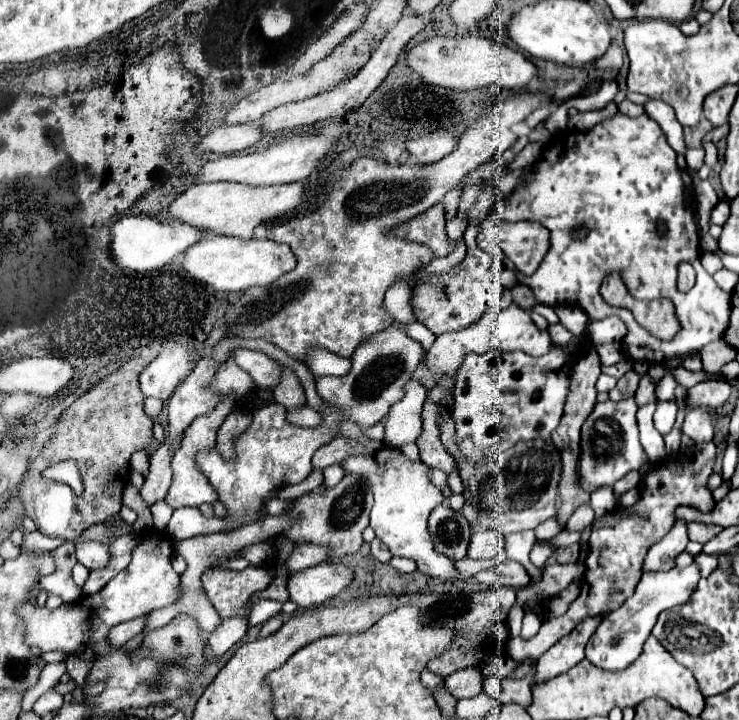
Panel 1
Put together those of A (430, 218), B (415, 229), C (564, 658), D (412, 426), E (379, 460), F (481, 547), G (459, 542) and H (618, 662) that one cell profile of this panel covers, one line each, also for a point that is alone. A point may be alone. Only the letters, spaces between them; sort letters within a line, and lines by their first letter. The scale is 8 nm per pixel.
A B
C
D
E
F
G
H

